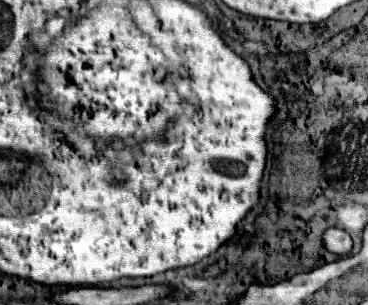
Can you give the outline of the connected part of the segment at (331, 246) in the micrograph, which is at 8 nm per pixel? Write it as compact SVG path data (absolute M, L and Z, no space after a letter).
M328 228L322 234L322 246L324 246L324 250L328 250L332 254L344 256L352 248L352 238L348 232L344 232L340 228Z

